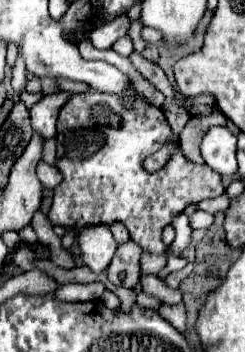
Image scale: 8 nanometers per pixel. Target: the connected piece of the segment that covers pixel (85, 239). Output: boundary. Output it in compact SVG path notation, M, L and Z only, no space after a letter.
M94 226L80 230L78 244L82 250L82 260L92 272L104 272L112 262L116 252L116 242L106 226Z

